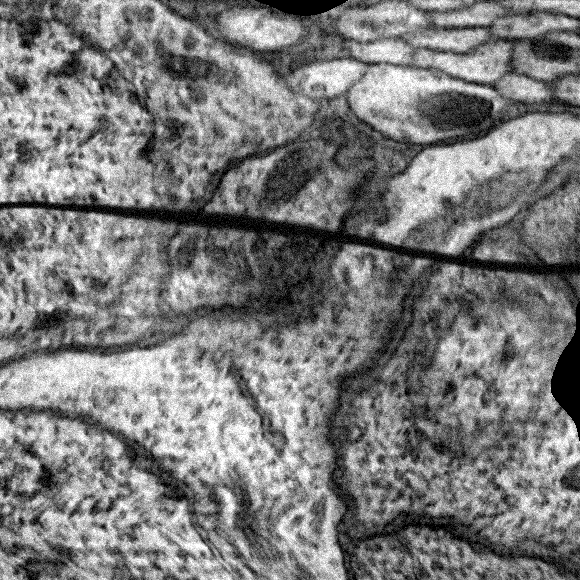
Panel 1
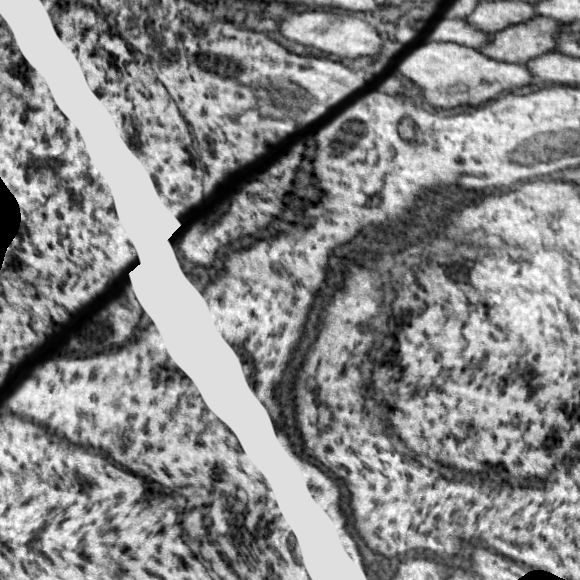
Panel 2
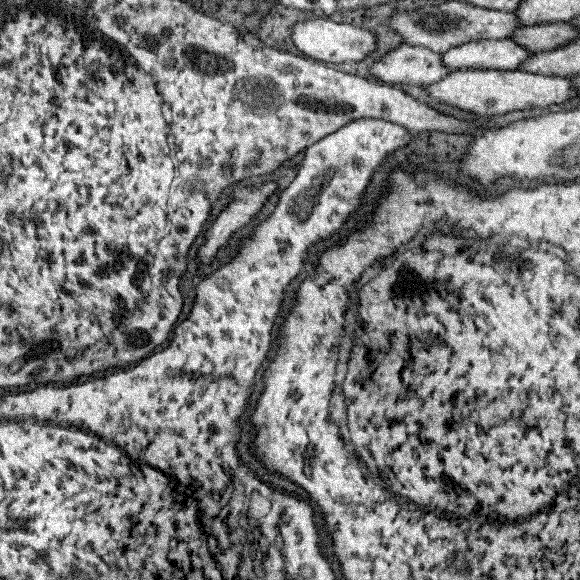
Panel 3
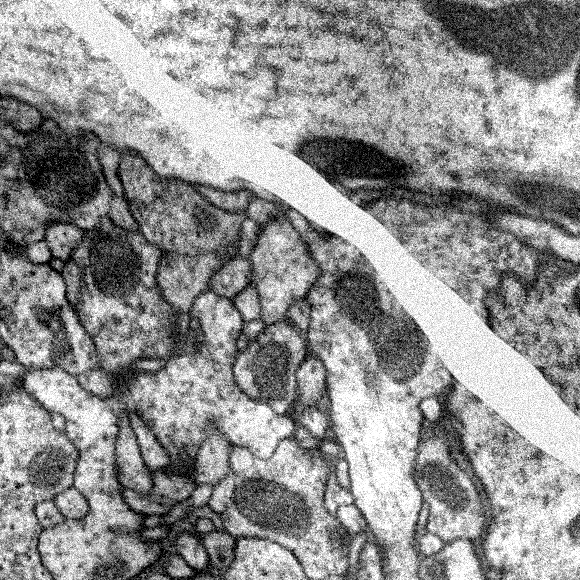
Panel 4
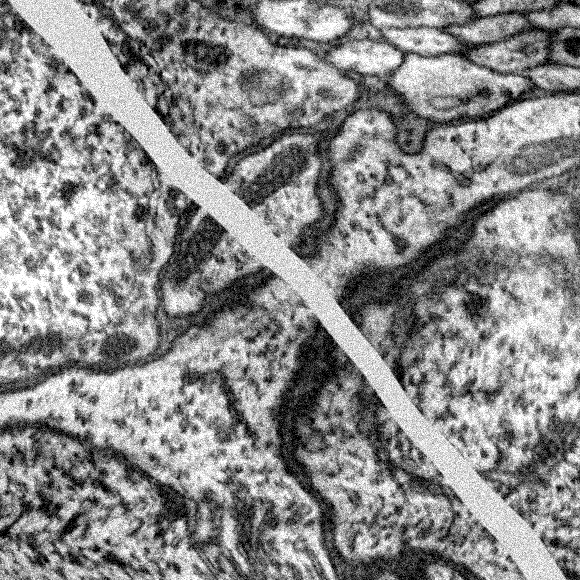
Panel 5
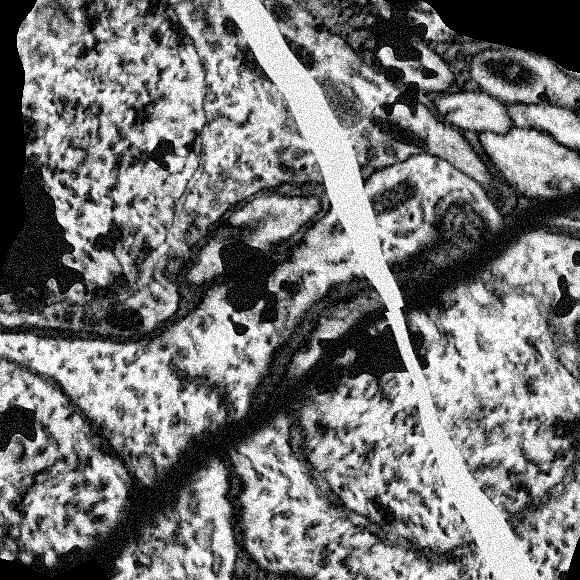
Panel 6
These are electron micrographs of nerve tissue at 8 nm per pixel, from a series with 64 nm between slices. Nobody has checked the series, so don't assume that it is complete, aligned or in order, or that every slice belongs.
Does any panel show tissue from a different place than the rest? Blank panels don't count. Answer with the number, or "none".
4

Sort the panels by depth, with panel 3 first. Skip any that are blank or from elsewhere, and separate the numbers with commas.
3, 6, 2, 5, 1

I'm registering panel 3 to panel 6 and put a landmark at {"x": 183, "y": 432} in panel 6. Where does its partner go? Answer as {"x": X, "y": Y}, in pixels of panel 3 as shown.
{"x": 204, "y": 424}

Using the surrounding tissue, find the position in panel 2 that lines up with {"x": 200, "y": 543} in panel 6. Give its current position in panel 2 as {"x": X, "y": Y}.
{"x": 291, "y": 579}

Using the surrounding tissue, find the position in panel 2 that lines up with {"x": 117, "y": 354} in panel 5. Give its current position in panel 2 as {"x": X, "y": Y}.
{"x": 90, "y": 337}

